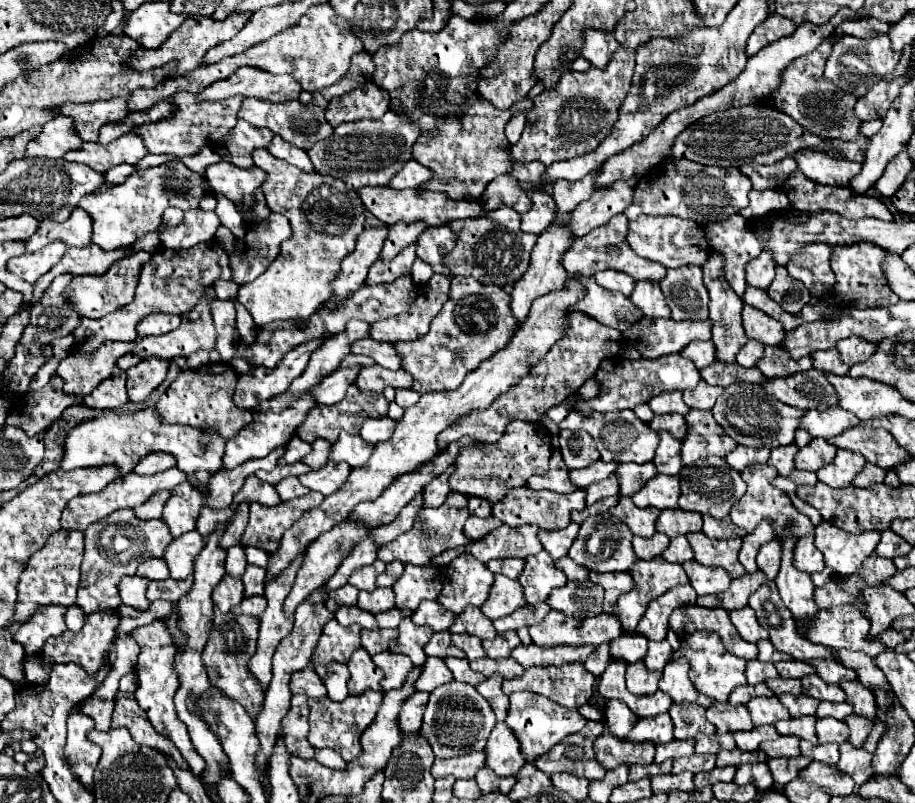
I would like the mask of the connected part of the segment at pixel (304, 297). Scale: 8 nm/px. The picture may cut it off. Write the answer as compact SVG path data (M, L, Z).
M255 150L255 166L267 172L263 192L271 212L285 214L293 226L293 238L281 244L279 256L265 274L239 288L239 302L251 312L257 326L275 320L309 318L317 306L329 298L329 282L339 274L341 260L353 252L357 236L365 228L365 206L353 190L339 178L327 174L307 174L299 168L273 158L267 150Z

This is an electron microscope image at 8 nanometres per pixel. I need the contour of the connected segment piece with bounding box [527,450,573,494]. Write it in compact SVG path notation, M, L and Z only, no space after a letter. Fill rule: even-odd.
M553 450L551 466L549 466L547 474L531 476L527 486L535 488L535 490L547 488L547 490L553 490L553 492L563 492L563 494L573 492L573 482L569 482L569 468L565 466L565 462L561 462L561 452L559 450Z

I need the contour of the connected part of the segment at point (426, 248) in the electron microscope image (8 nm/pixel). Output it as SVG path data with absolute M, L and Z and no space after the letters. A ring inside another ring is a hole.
M433 226L427 228L421 238L417 240L417 256L425 262L429 262L433 266L433 270L437 274L449 274L443 264L441 258L443 254L451 252L455 246L455 236L451 232L449 226Z

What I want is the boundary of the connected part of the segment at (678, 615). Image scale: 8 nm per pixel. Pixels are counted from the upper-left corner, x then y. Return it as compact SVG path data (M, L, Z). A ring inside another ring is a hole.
M687 606L687 608L681 608L681 610L675 610L671 614L671 620L669 620L669 626L673 632L677 632L681 638L685 638L687 634L693 634L695 630L711 630L711 632L717 632L721 636L721 642L723 646L739 656L739 658L745 658L745 660L753 660L757 658L757 646L751 644L751 642L745 642L739 634L737 634L737 628L731 624L729 620L729 612L727 610L721 610L721 608L701 608L701 606Z

